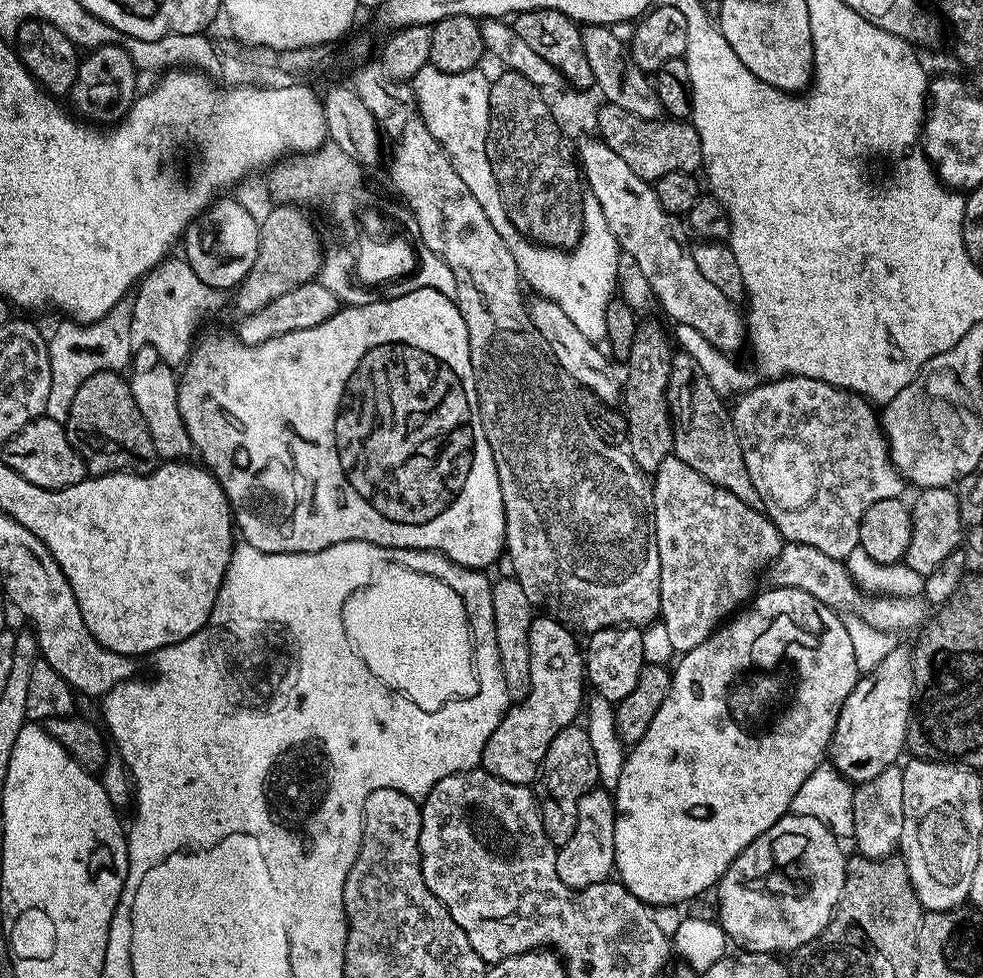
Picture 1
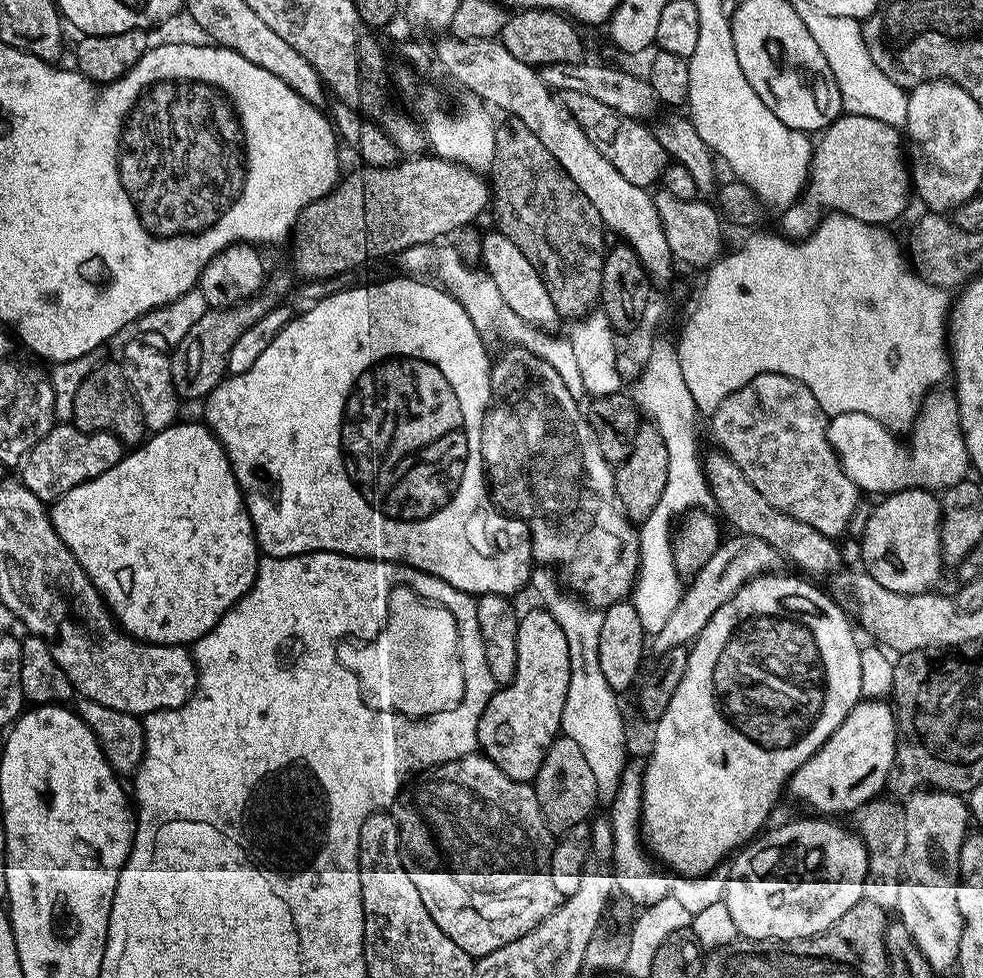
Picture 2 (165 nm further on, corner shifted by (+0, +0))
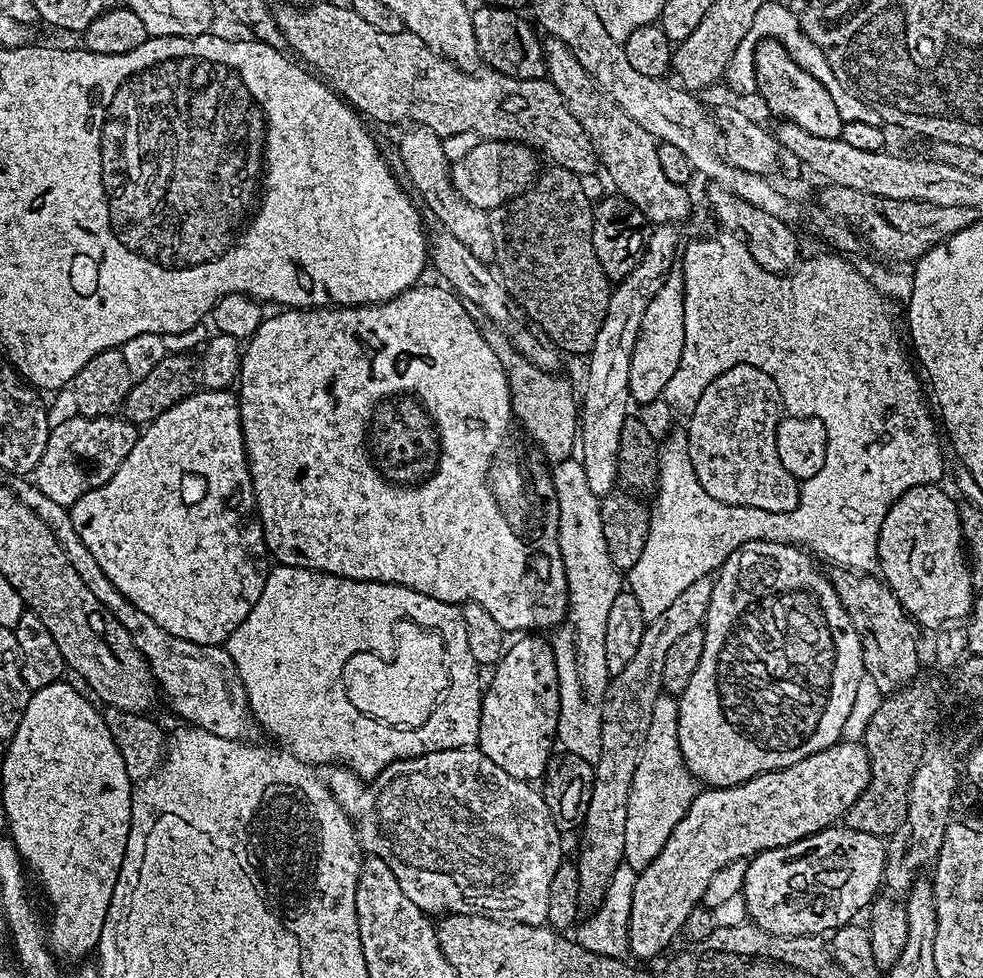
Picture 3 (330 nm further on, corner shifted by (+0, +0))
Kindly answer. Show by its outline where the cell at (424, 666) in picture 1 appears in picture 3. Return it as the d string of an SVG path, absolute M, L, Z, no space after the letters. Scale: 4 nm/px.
M415 619L399 620L396 646L390 659L381 663L384 664L381 668L376 668L376 664L377 657L362 652L344 664L340 682L354 710L394 728L422 726L448 687L448 662L444 659L444 644L438 633Z

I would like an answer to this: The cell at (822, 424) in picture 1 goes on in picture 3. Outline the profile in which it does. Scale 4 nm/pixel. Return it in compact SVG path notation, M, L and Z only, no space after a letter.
M742 362L716 376L687 417L688 452L702 490L723 504L771 512L794 510L801 481L792 477L778 456L776 427L781 419L780 391L762 368Z

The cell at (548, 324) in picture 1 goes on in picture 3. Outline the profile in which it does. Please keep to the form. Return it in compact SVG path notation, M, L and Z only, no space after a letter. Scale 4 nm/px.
M408 126L405 129L400 136L400 162L408 174L409 182L416 187L418 200L420 195L419 203L427 211L434 213L438 222L442 222L442 226L446 226L446 230L450 230L450 234L454 234L454 238L458 238L458 242L462 242L462 246L466 246L466 250L474 254L474 258L485 262L495 261L496 251L494 237L490 235L488 212L470 206L470 202L466 202L466 198L462 198L458 190L454 190L450 162L446 158L446 150L442 150L440 145L441 137L430 129L419 126Z

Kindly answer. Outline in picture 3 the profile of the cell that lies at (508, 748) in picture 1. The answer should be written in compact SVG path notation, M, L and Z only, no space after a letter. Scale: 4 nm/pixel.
M524 634L507 645L500 661L491 669L492 681L487 681L486 687L482 692L480 701L480 738L478 747L480 751L486 754L486 758L490 758L490 762L494 762L494 766L502 766L502 770L506 770L506 774L510 774L510 778L518 778L519 780L527 780L536 782L543 777L548 760L554 755L554 745L557 743L556 727L558 726L558 714L560 713L560 687L558 686L558 666L554 662L554 650L551 643L547 639L543 640L540 634Z

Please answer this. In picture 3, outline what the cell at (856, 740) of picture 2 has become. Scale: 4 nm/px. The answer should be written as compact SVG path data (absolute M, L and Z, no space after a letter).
M841 739L813 756L802 758L802 762L794 762L794 766L789 768L763 772L729 788L705 787L697 791L682 822L678 822L670 838L666 838L666 846L662 846L658 858L654 858L654 862L650 862L650 866L642 869L636 877L634 902L630 902L628 952L636 955L637 961L658 955L672 939L675 941L679 937L682 922L686 922L690 912L701 903L710 880L718 870L736 859L748 860L759 852L790 846L802 838L813 836L815 832L821 832L823 828L833 827L848 813L850 806L858 802L871 777L872 766L863 743Z

